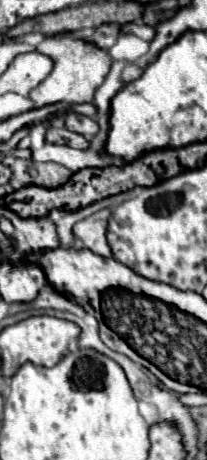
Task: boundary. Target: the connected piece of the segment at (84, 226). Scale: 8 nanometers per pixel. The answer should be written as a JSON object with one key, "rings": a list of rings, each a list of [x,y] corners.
{"rings":[[[100,210],[78,224],[74,224],[72,234],[76,240],[80,240],[88,250],[94,254],[100,254],[104,258],[110,256],[110,246],[106,242],[106,218],[110,216],[110,210]]]}

